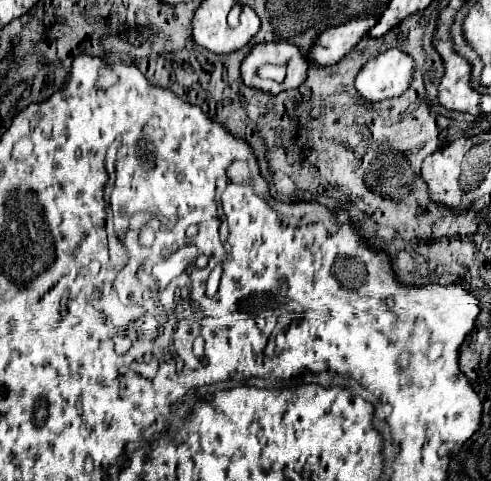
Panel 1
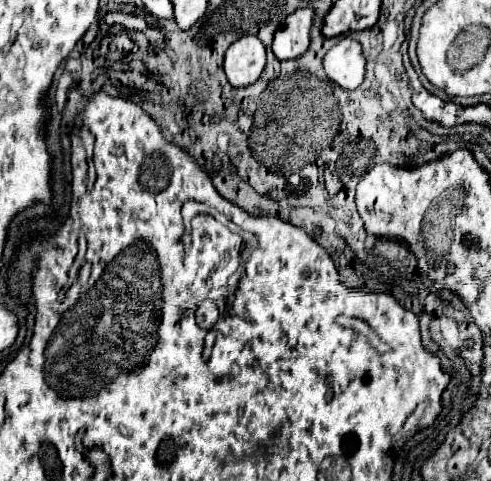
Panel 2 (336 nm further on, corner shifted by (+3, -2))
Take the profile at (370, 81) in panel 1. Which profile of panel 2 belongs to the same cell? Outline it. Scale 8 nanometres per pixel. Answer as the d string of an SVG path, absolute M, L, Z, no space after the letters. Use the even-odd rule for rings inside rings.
M343 38L323 56L325 74L345 90L355 90L365 76L365 58L361 44L353 38Z

